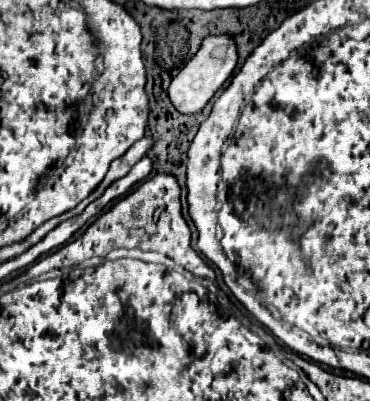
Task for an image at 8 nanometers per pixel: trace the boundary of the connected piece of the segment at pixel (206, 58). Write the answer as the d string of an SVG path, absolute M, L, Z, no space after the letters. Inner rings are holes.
M229 33L223 35L209 35L203 39L199 51L189 59L189 63L173 77L171 85L169 85L169 99L173 103L173 107L179 113L191 115L191 113L199 113L205 103L215 95L215 91L233 75L235 67L237 67L237 43L235 37Z

